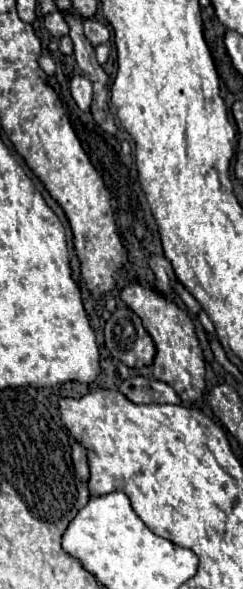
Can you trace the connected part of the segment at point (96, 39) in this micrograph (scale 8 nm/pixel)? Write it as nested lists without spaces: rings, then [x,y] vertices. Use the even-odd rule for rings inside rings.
[[[85,18],[83,20],[83,30],[85,30],[85,36],[87,40],[93,44],[93,46],[99,46],[103,42],[109,42],[109,28],[99,22],[97,18]]]

